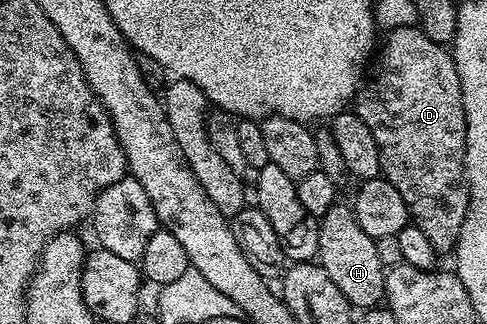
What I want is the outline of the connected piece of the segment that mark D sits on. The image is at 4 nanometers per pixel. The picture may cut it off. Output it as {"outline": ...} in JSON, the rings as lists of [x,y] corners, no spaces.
{"outline":[[[407,25],[397,29],[387,30],[385,39],[379,46],[378,52],[373,56],[366,69],[366,76],[354,98],[354,111],[370,127],[370,135],[374,135],[374,143],[378,143],[378,155],[380,156],[380,172],[394,188],[398,195],[402,195],[402,203],[406,203],[411,224],[417,225],[430,239],[431,245],[436,248],[437,254],[451,254],[456,248],[456,237],[462,231],[462,223],[466,219],[468,210],[468,176],[464,174],[464,156],[466,155],[466,115],[462,103],[462,83],[458,79],[456,64],[451,52],[445,46],[434,43],[434,39],[426,39],[426,35],[416,25]]]}

